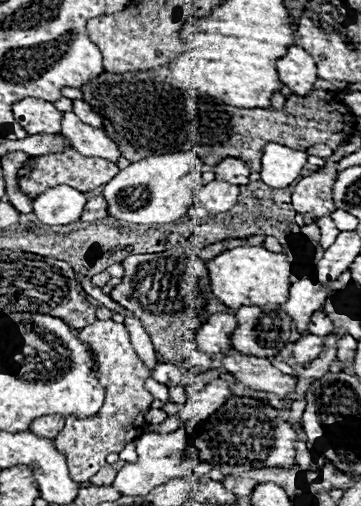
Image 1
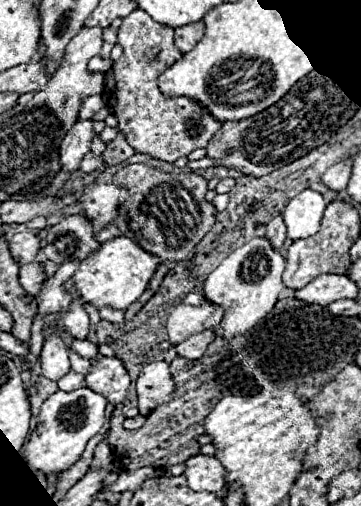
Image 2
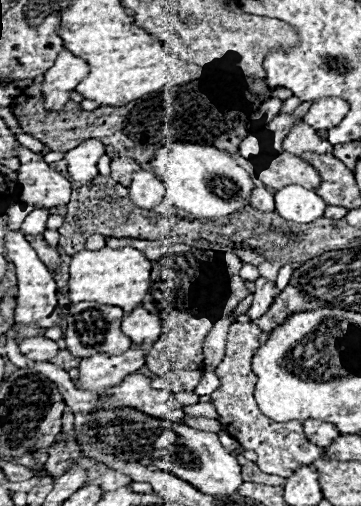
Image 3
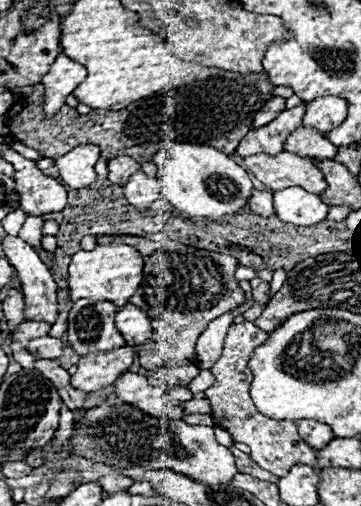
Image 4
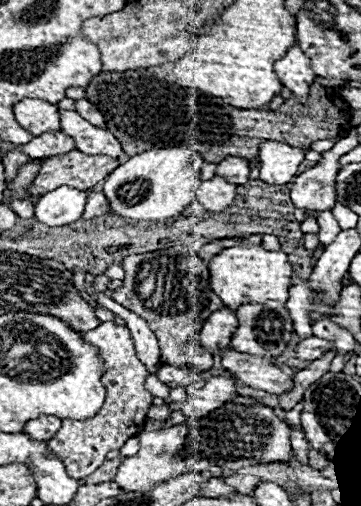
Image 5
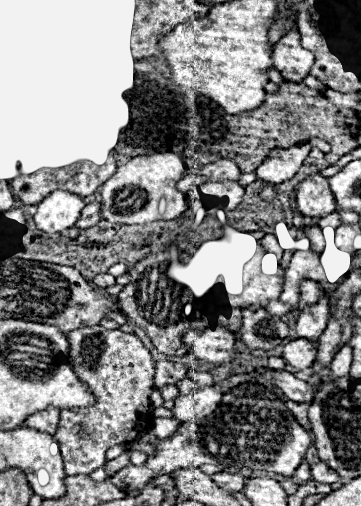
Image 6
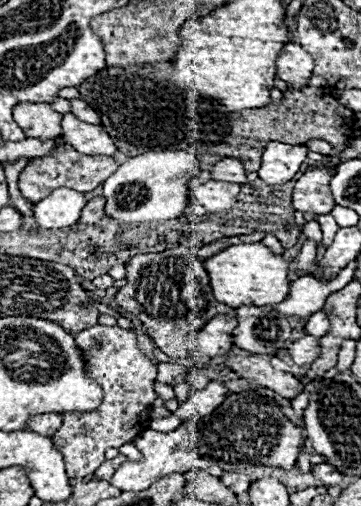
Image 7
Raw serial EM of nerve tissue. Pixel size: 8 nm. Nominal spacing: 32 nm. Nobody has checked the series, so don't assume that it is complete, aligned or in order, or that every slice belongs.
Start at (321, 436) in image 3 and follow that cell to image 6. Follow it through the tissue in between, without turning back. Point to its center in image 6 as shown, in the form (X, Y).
(47, 420)

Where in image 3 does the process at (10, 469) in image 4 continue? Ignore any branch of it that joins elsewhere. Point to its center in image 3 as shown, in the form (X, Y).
(18, 473)

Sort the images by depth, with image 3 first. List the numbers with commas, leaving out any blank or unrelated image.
3, 4, 5, 1, 7, 2, 6

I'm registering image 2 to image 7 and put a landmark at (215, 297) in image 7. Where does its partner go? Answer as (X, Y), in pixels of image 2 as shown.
(127, 238)

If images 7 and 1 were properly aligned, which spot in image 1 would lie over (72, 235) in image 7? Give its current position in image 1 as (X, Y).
(72, 233)

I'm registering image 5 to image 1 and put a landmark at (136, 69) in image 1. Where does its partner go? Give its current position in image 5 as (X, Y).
(138, 65)

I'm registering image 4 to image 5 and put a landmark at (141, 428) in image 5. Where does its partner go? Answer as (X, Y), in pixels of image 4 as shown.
(214, 421)

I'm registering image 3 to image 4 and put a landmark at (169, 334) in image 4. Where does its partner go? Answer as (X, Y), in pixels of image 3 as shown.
(177, 337)

